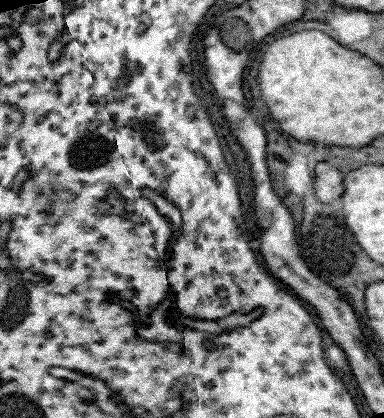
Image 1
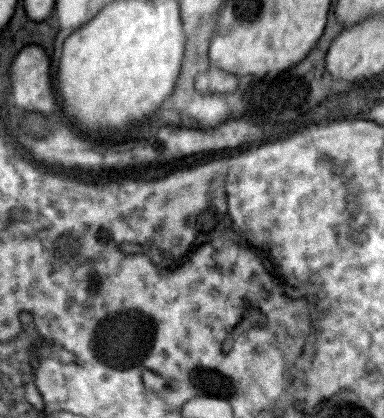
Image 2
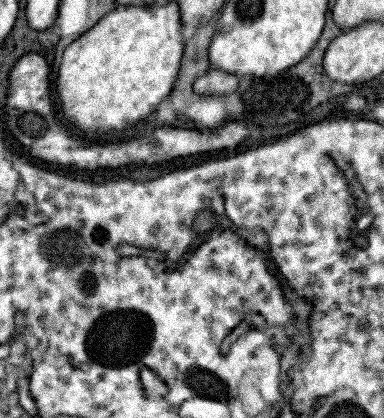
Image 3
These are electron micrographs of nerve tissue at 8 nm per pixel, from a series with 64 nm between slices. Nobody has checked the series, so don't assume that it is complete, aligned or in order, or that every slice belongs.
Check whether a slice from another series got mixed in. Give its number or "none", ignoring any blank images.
none

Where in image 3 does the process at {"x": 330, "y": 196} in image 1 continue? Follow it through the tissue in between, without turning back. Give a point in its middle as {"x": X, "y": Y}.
{"x": 217, "y": 83}

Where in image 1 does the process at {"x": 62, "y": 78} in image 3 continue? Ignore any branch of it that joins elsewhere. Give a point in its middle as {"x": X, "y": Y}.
{"x": 316, "y": 89}

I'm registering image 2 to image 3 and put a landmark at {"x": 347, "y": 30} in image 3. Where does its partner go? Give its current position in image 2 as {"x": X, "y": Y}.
{"x": 349, "y": 29}

